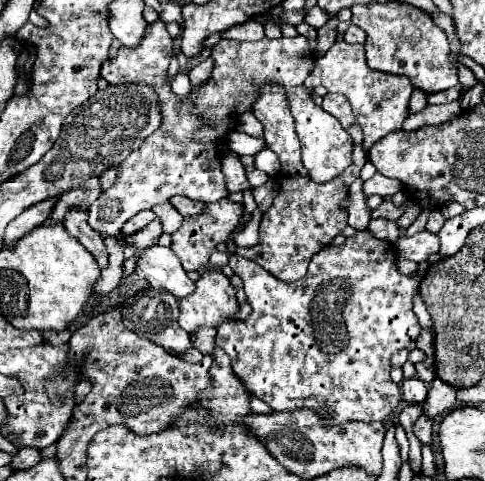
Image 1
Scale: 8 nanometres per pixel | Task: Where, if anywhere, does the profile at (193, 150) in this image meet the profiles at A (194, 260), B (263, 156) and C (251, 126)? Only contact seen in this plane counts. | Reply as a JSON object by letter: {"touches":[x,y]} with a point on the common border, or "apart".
{"A":{"touches":[216,200]},"B":"apart","C":{"touches":[239,116]}}

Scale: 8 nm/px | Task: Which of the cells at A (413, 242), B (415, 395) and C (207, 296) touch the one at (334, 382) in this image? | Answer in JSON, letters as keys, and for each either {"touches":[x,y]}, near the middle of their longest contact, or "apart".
{"A":{"touches":[395,250]},"B":{"touches":[400,391]},"C":{"touches":[223,322]}}

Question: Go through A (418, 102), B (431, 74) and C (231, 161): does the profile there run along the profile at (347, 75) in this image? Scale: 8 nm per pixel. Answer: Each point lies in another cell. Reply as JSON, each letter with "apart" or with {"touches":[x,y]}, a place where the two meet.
{"A":{"touches":[408,102]},"B":{"touches":[385,72]},"C":"apart"}

